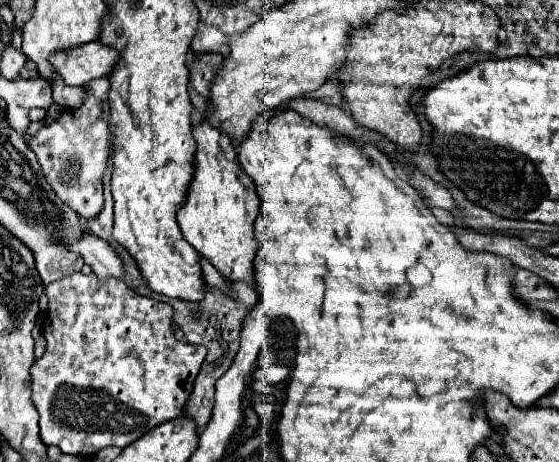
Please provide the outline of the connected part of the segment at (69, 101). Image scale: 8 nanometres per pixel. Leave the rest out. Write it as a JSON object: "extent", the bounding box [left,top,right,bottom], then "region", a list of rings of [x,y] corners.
{"extent":[51,80,87,108],"region":[[[53,80],[51,86],[53,86],[53,100],[63,108],[77,108],[85,102],[85,96],[87,96],[85,88],[65,86],[61,80]]]}

